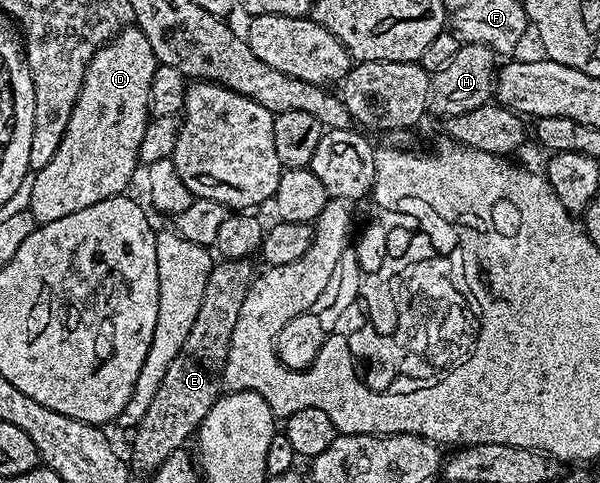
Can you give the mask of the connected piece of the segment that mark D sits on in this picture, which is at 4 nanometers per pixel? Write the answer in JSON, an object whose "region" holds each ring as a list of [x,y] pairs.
{"region":[[[134,24],[123,27],[115,37],[109,39],[95,53],[93,60],[87,66],[85,80],[81,84],[81,92],[77,96],[77,104],[73,104],[73,116],[69,116],[69,124],[65,128],[65,136],[61,136],[61,144],[57,144],[57,152],[53,152],[53,160],[49,160],[49,164],[45,164],[45,168],[34,171],[33,174],[33,186],[29,191],[29,197],[31,197],[29,209],[39,224],[52,222],[53,220],[61,220],[65,216],[69,216],[73,212],[81,212],[81,208],[89,208],[101,200],[118,198],[126,191],[123,189],[130,184],[131,177],[135,174],[135,169],[141,166],[139,149],[141,148],[141,140],[144,139],[149,115],[151,114],[151,85],[153,84],[156,65],[153,48],[149,45],[149,40],[145,40],[145,32],[141,32],[138,26]]]}

